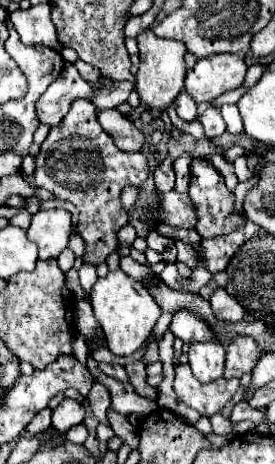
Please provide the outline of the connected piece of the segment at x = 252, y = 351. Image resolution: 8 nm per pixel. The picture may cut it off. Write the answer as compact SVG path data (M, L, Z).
M235 337L231 343L223 343L227 351L225 361L225 377L241 377L243 373L251 373L255 363L259 361L257 343L251 337Z

